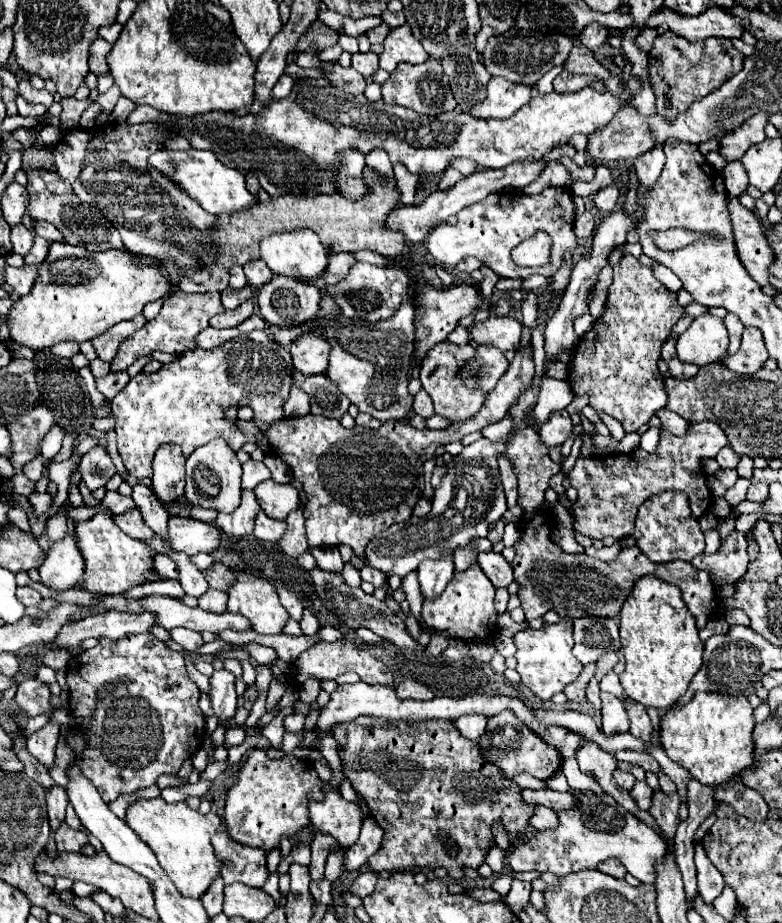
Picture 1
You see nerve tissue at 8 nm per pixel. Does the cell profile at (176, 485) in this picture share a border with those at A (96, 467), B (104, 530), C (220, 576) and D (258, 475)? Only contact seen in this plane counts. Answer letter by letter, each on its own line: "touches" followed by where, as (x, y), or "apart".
A: apart
B: apart
C: apart
D: apart

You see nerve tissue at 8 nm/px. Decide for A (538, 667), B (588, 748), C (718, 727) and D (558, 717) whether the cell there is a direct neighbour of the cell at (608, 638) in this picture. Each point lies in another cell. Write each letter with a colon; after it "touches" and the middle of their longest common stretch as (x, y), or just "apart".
A: touches (573, 644)
B: apart
C: apart
D: apart

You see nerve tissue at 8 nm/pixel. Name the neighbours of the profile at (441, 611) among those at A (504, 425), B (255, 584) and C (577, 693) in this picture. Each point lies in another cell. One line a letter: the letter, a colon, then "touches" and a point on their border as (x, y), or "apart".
A: apart
B: apart
C: apart

